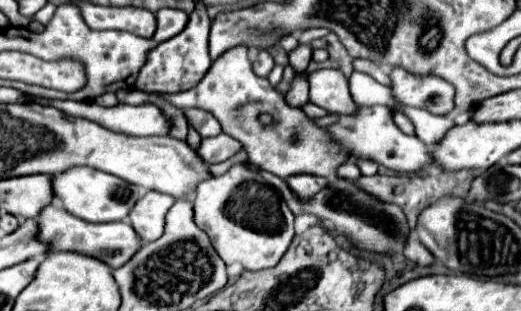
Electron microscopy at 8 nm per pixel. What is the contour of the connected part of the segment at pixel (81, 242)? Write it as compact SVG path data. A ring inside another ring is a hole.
M48 204L40 210L38 214L38 236L40 242L48 246L48 252L78 252L78 254L88 254L92 258L100 258L104 264L108 264L112 270L120 268L136 250L140 248L140 238L136 238L136 232L128 222L108 222L108 224L92 224L84 222L66 210Z

